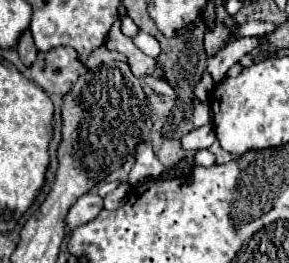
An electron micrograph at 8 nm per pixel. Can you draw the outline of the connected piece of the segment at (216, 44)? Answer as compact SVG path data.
M216 21L216 27L204 35L204 47L206 47L208 57L214 57L228 43L226 39L230 37L232 29L236 29L236 27L224 27L224 25L220 25L220 21Z

